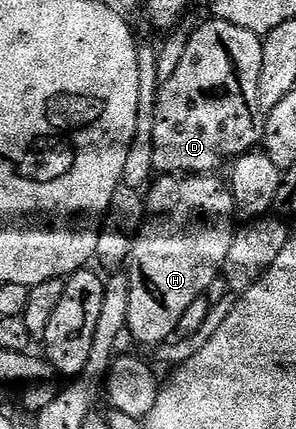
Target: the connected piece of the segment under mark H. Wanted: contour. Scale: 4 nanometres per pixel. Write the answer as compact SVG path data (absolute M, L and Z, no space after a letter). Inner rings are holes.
M192 174L187 178L160 178L151 185L150 191L146 196L146 208L150 215L145 219L144 224L140 228L139 234L136 236L136 241L132 247L132 254L130 263L126 268L126 275L128 278L128 285L130 286L130 314L128 315L128 331L129 337L133 336L140 344L153 344L159 346L161 344L169 343L176 336L178 330L178 322L182 318L182 314L195 300L201 299L206 292L210 290L210 286L215 280L221 279L224 263L226 262L226 254L230 254L230 242L234 235L234 217L236 214L236 207L234 206L234 198L231 191L220 180L215 180L217 177L212 174Z

